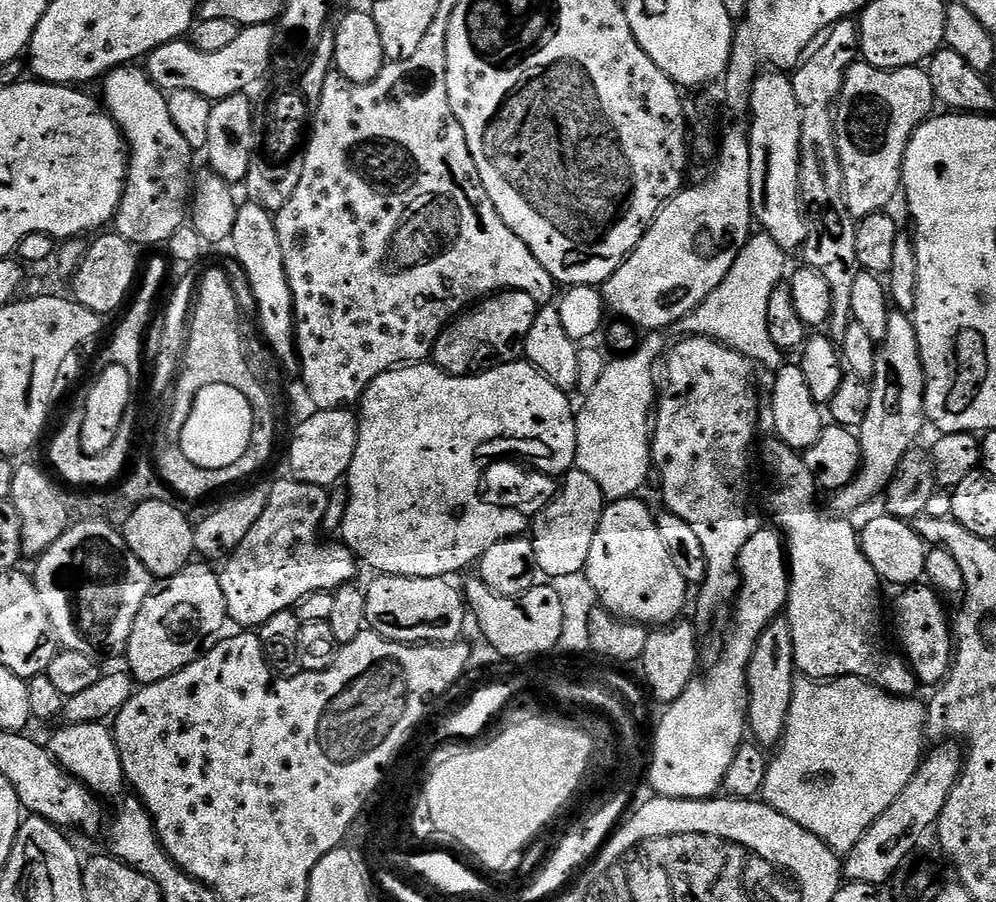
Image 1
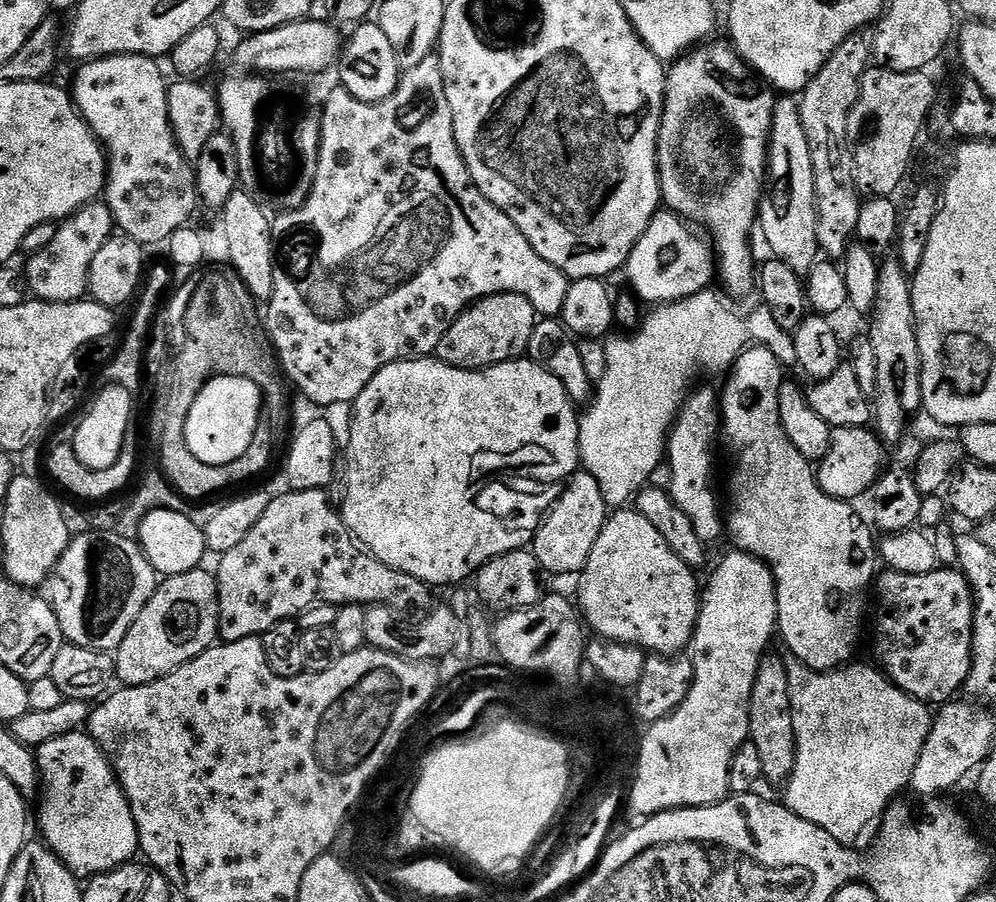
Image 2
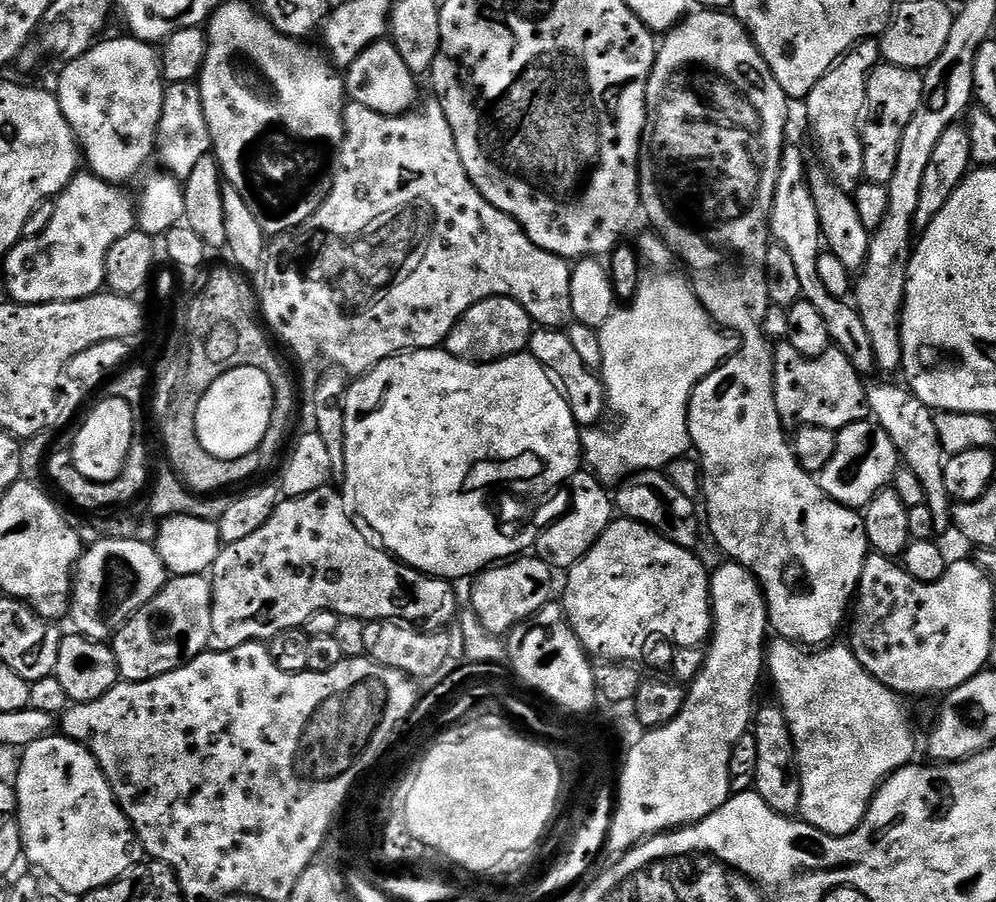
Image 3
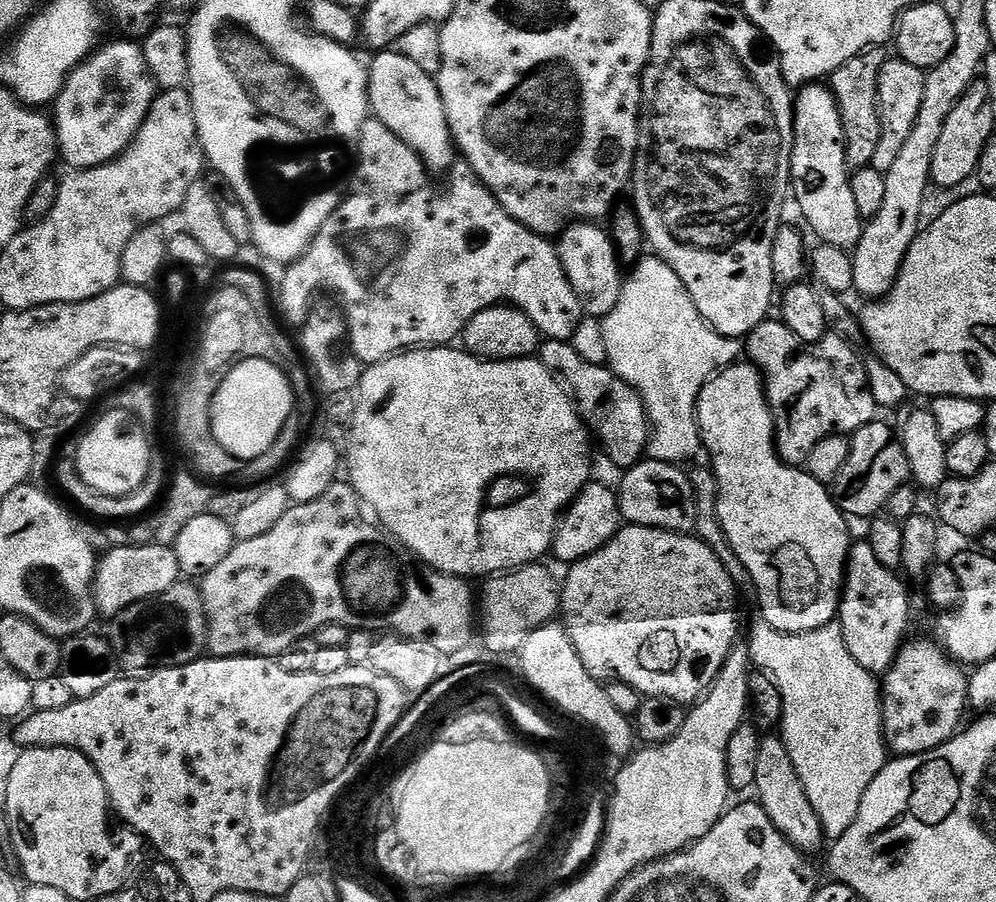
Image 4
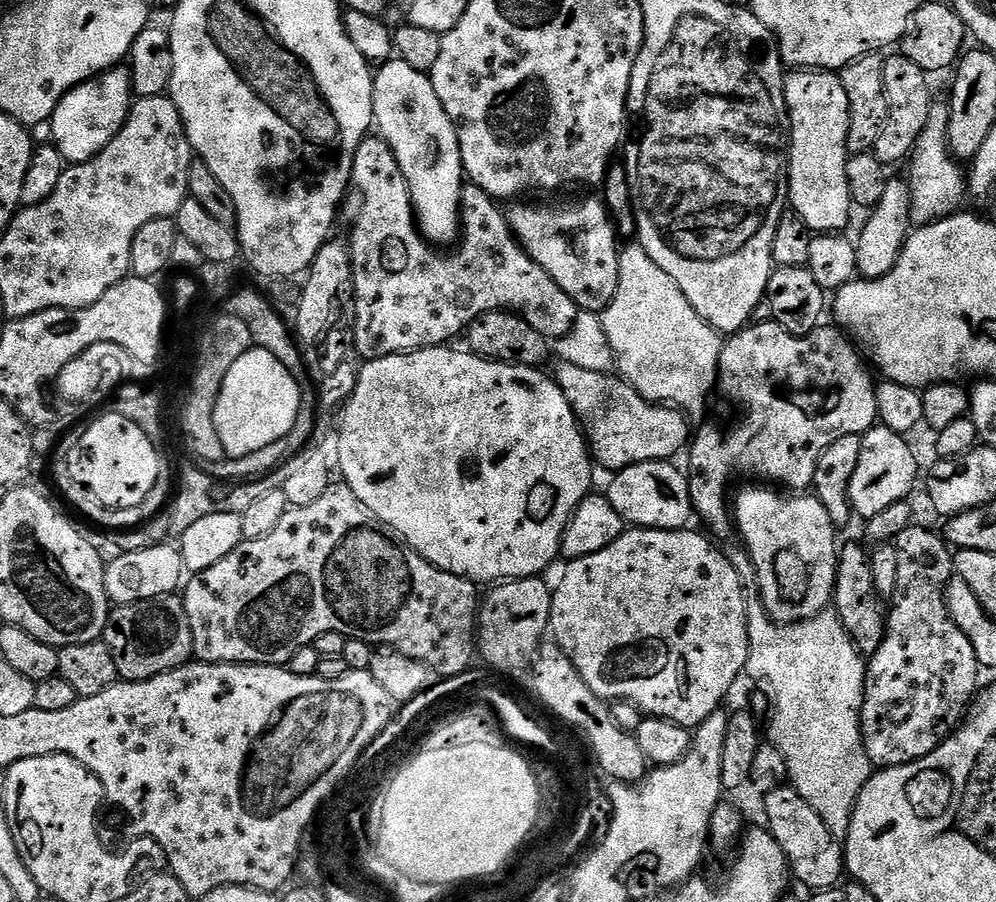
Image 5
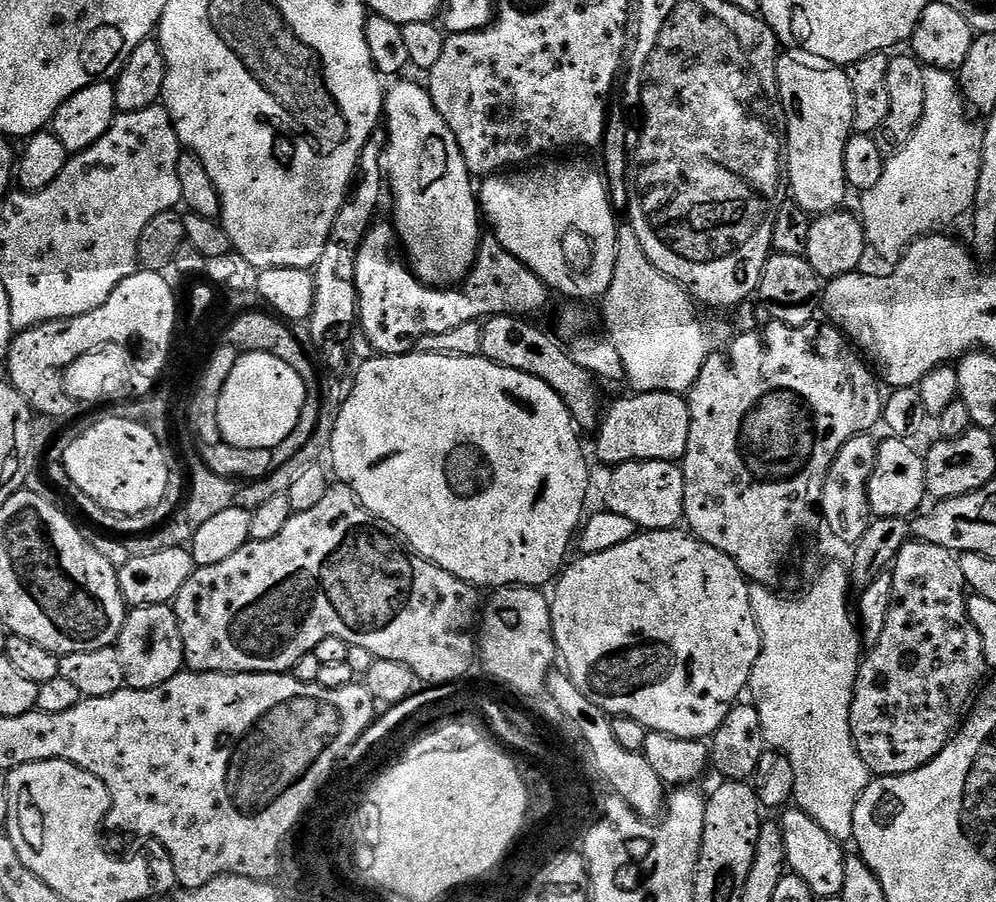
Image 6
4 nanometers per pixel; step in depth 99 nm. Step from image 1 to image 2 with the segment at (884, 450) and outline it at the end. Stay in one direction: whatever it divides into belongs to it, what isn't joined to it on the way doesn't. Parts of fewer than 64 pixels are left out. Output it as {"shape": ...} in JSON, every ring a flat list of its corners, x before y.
{"shape":[[888,258,880,264,876,307,870,313,875,361,877,362,877,386,874,393,874,428,885,445,892,446,904,436,908,419,922,408,920,385,920,355,916,337,916,315,912,305,912,286,909,273,899,259]]}

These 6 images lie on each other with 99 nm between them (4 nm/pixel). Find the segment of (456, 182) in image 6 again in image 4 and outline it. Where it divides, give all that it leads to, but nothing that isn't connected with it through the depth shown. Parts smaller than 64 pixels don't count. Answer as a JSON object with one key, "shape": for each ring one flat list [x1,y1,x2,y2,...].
{"shape":[[398,50,375,53,368,69,368,107,375,119,381,120,393,134,402,138,420,156,429,173,447,173,454,163,454,141,444,117,444,107,436,89,436,81,419,66,414,66]]}

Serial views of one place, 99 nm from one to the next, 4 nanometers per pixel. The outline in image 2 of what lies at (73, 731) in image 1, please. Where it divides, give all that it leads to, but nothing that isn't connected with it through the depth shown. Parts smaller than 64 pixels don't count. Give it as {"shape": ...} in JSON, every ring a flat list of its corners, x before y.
{"shape":[[87,731,62,734,54,742,46,742,35,749,36,762,40,765,42,795,40,800,40,832,43,843,78,878,91,878,133,863,140,852,140,835,134,822,128,795,124,792,111,762,100,748,99,742]]}

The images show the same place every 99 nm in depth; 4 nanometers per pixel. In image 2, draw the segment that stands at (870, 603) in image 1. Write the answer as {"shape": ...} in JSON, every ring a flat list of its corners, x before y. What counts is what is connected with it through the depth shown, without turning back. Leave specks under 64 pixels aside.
{"shape":[[749,346,744,353,736,359,727,373,728,385,722,388,722,397,719,399,721,417,726,418,726,427,722,432,722,444,728,447,728,452,732,455,732,460,736,465,732,468,732,481,728,484,728,492,732,495,732,509,726,512,726,532,737,549,741,552,749,552,765,560,772,571,776,573,776,583,780,593,778,602,778,625,779,639,784,639,784,644,793,652,795,659,806,667,814,669,816,672,834,672,838,668,843,668,853,659,852,655,856,652,856,647,860,644,860,631,864,628,864,611,870,608,870,589,878,575,878,544,872,541,873,529,864,525,864,520,852,509,853,505,846,500,836,500,833,496,828,496,821,490,820,483,816,480,813,465,798,450,794,450,794,442,786,438,786,430,780,421,778,414,778,394,786,379,786,373,780,369,780,360,768,348,755,348]]}

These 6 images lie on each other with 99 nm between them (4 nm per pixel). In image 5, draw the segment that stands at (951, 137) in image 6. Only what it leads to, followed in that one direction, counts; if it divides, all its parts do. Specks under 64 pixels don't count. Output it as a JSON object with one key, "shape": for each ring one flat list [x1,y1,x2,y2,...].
{"shape":[[933,103,932,109,930,110,930,118,926,118,926,130,922,130,922,134,916,143,916,151,910,157,911,164,911,219,917,225,923,226,933,220,939,220,949,214,955,213,961,207,960,199,966,196,966,172,953,159,948,150,947,103]]}

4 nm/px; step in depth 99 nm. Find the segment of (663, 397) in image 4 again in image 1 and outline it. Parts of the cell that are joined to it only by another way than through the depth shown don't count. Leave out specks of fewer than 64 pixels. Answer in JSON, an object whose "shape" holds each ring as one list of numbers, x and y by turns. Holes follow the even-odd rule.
{"shape":[[752,234,740,249,737,260,713,292,678,324,679,330,689,337,704,337,732,348,747,360,755,362,761,369,769,368,775,374,786,363,785,353,770,338,768,310,770,294,785,279,784,260,786,253,774,238,766,234],[656,334,649,335,629,356,621,356,605,363,602,378,598,378,598,386,594,386,594,390,590,390,583,397,584,405,581,408,579,405,576,412,578,450,575,467,581,472,590,474,590,478,598,482,598,490,602,490,604,499,608,502,635,497,639,493,636,491,647,482,648,471,651,473,654,468,652,462,653,425,650,421,653,419,654,405,658,399,658,380,654,375,654,365,662,356,659,338,661,337]]}

